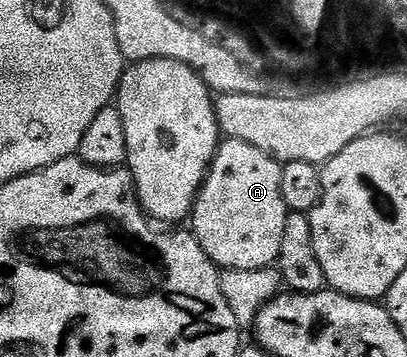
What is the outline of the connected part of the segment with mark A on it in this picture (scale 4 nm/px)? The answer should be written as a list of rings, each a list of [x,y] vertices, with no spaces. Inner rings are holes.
[[[229,138],[223,139],[194,200],[192,231],[204,254],[225,270],[260,270],[278,263],[288,209],[280,194],[282,164],[268,154]]]

